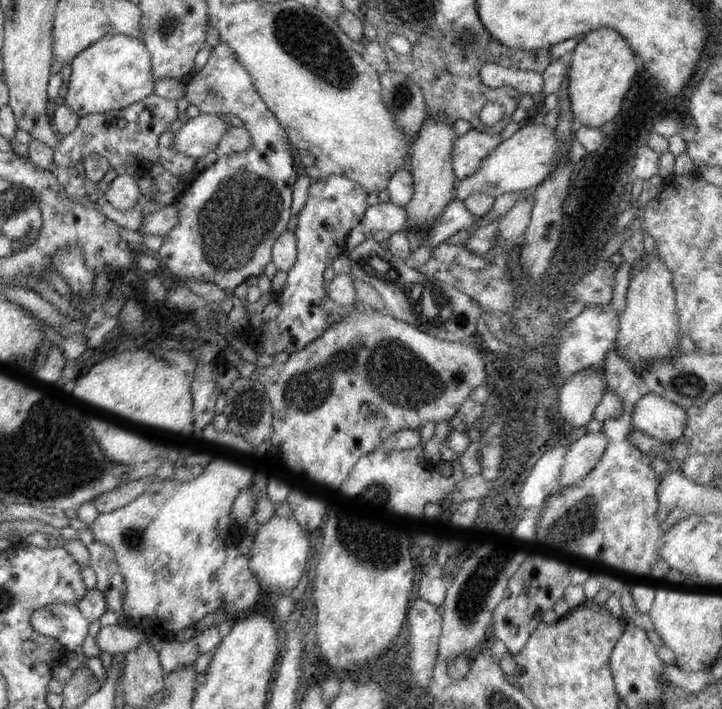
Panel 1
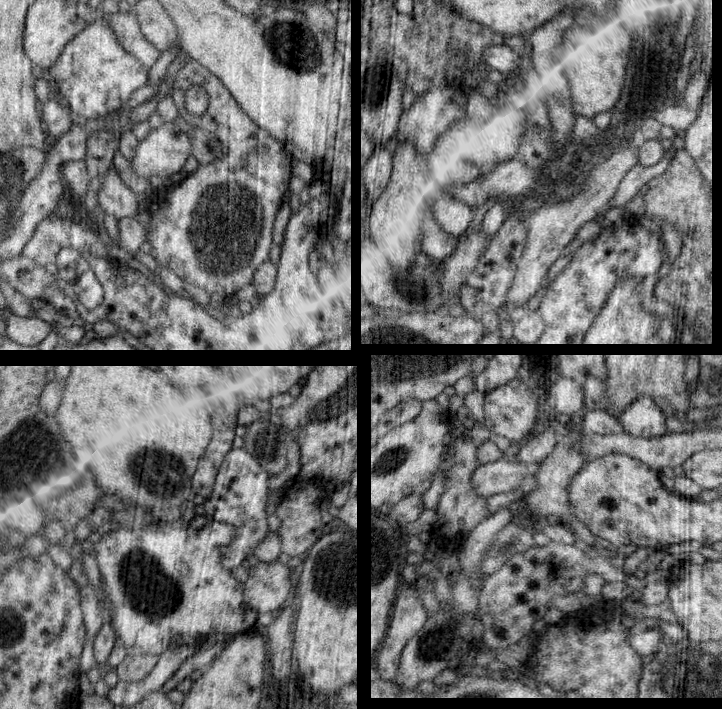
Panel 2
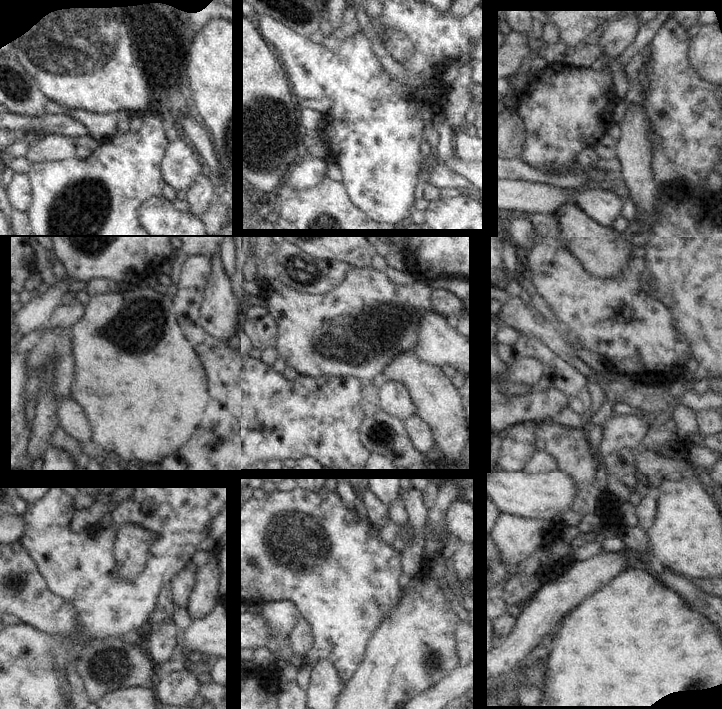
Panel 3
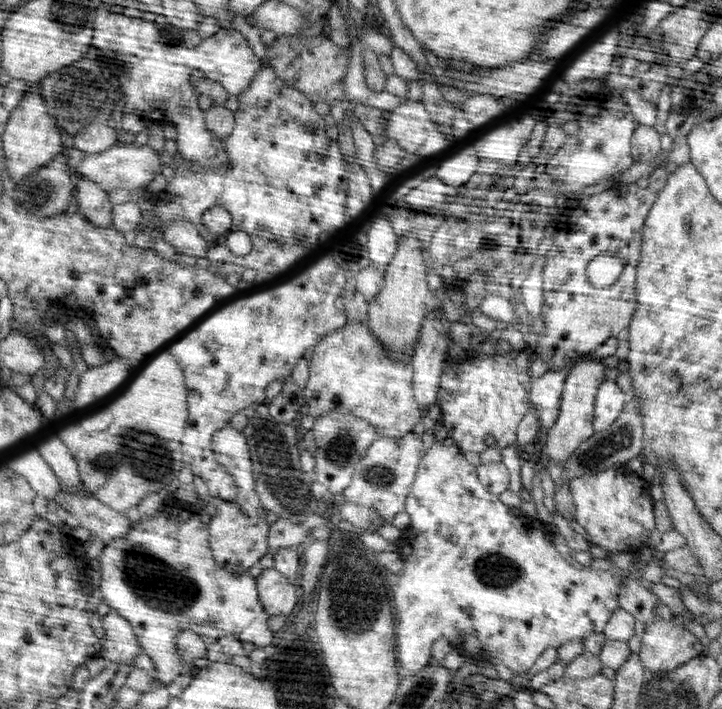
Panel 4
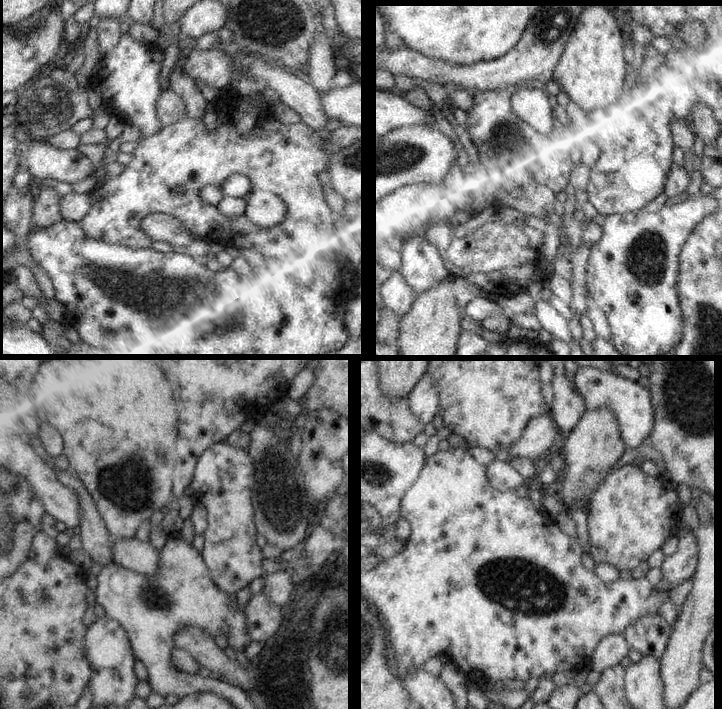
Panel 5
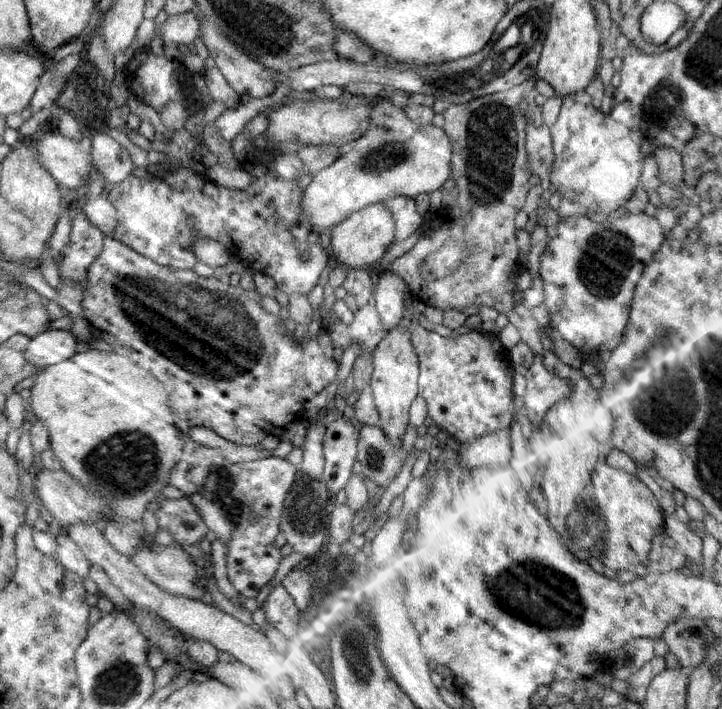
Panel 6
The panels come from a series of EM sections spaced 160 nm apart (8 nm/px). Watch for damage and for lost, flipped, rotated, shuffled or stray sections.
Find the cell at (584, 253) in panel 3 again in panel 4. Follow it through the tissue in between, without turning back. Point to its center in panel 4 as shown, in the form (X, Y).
(576, 414)

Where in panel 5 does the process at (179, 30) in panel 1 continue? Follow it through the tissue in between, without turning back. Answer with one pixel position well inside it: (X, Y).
(142, 4)

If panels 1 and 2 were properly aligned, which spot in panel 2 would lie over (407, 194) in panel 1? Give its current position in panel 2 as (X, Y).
(381, 187)

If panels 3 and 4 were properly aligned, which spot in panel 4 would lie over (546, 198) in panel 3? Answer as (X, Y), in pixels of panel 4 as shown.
(566, 437)

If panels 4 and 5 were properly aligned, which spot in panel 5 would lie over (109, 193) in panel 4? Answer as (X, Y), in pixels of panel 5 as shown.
(72, 191)

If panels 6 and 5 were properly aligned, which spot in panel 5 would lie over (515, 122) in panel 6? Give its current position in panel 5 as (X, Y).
(535, 126)

